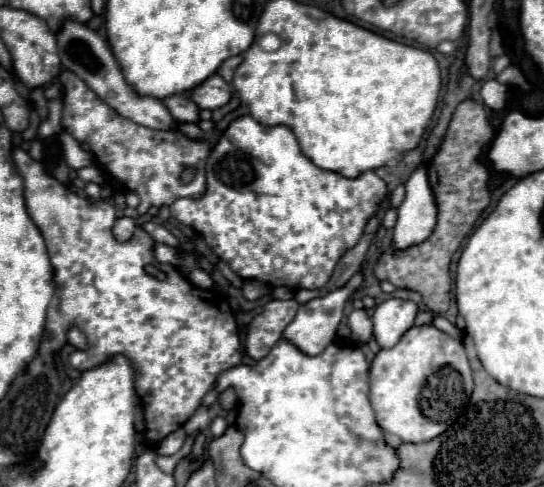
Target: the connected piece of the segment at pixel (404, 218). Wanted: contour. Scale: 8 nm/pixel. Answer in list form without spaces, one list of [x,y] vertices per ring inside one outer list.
[[[423,166],[411,174],[405,190],[407,198],[399,206],[401,212],[395,226],[397,241],[392,243],[396,250],[405,250],[425,242],[425,238],[429,238],[437,226],[437,204]]]

